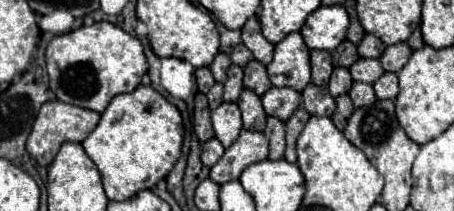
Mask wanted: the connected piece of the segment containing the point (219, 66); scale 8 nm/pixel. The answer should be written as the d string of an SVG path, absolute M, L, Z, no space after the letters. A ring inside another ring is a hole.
M224 52L216 54L216 58L214 58L212 64L210 64L210 70L212 70L216 82L226 82L226 70L228 70L230 64L232 64L232 62L230 62L230 56L228 56L228 54L224 54Z

